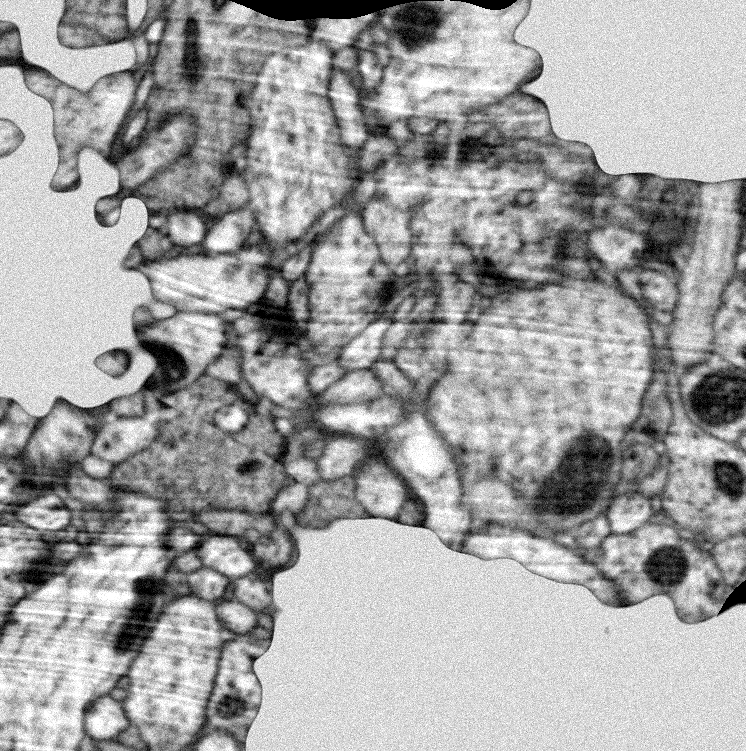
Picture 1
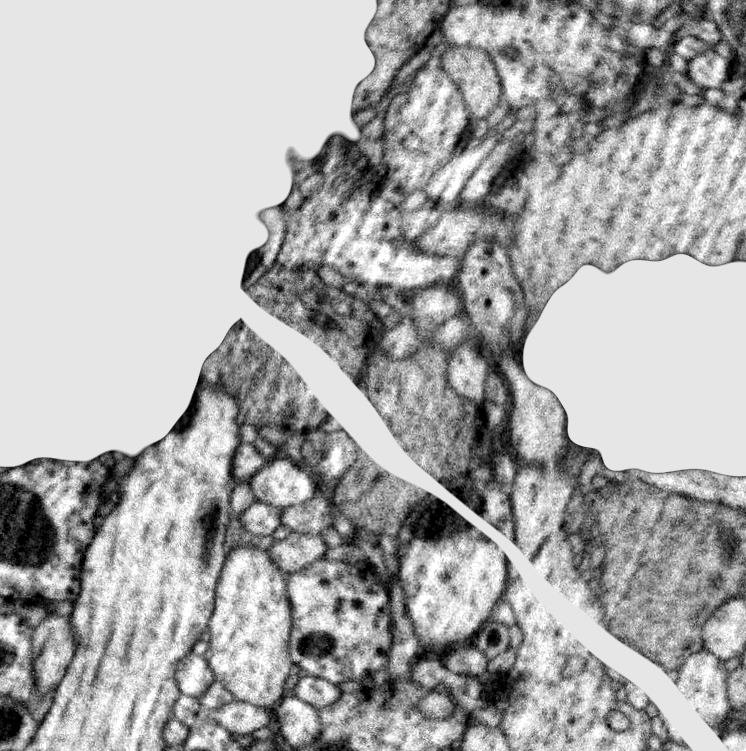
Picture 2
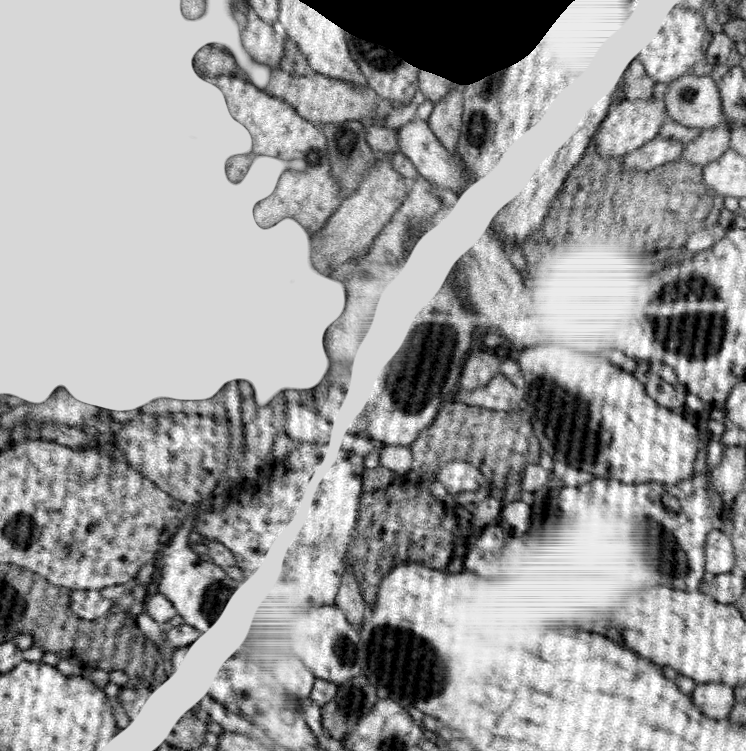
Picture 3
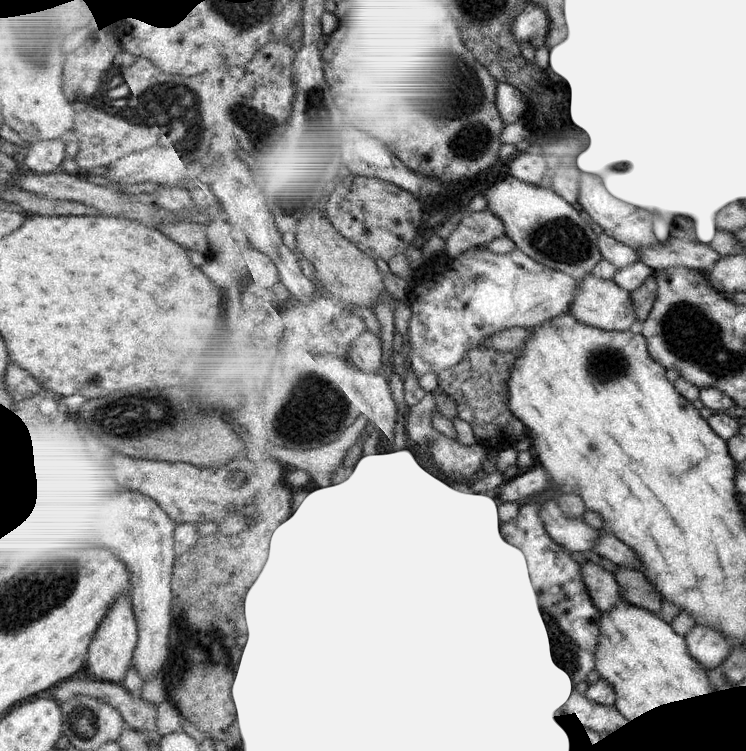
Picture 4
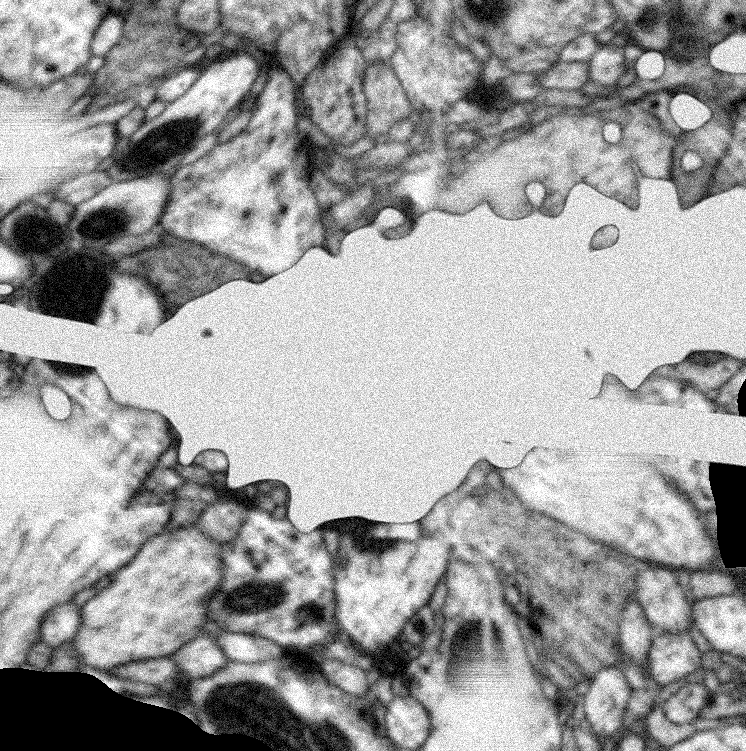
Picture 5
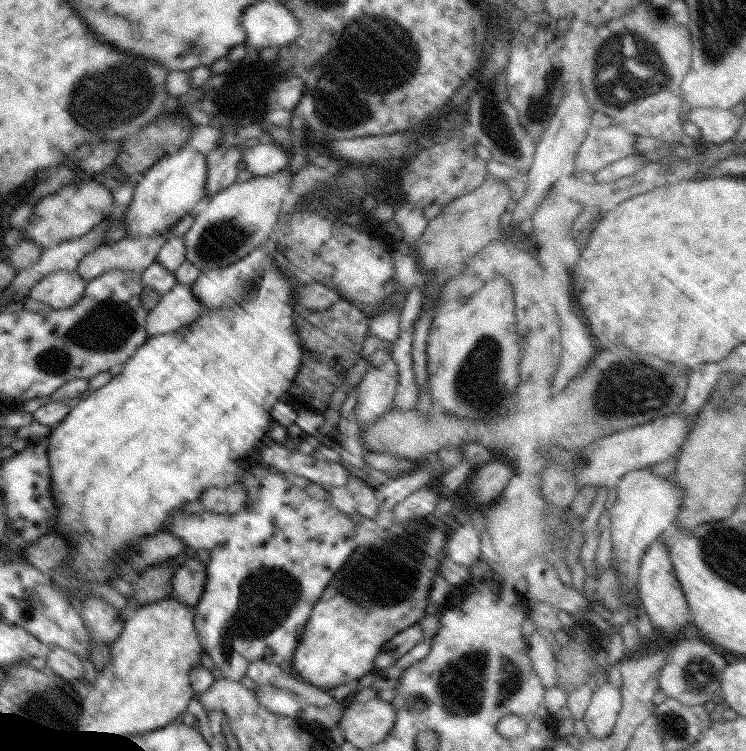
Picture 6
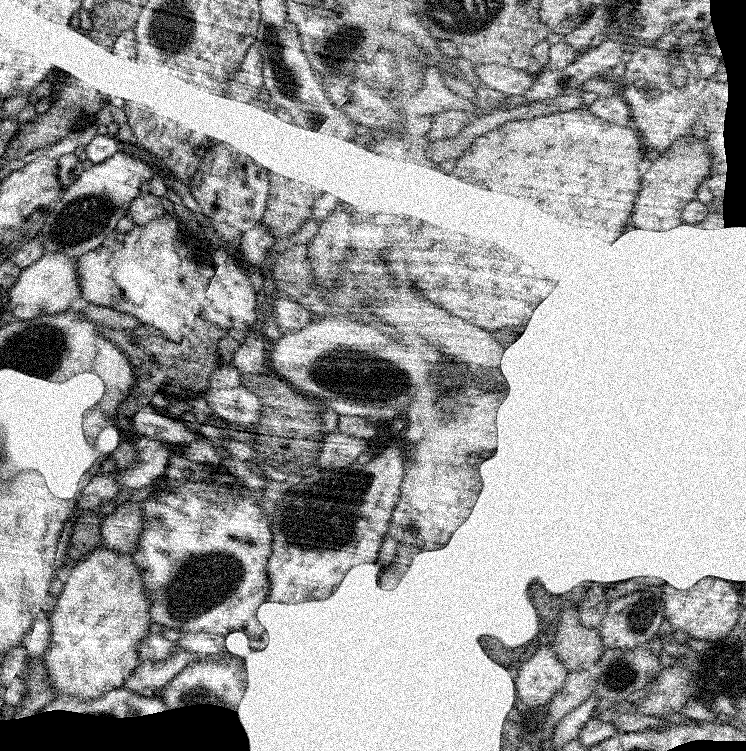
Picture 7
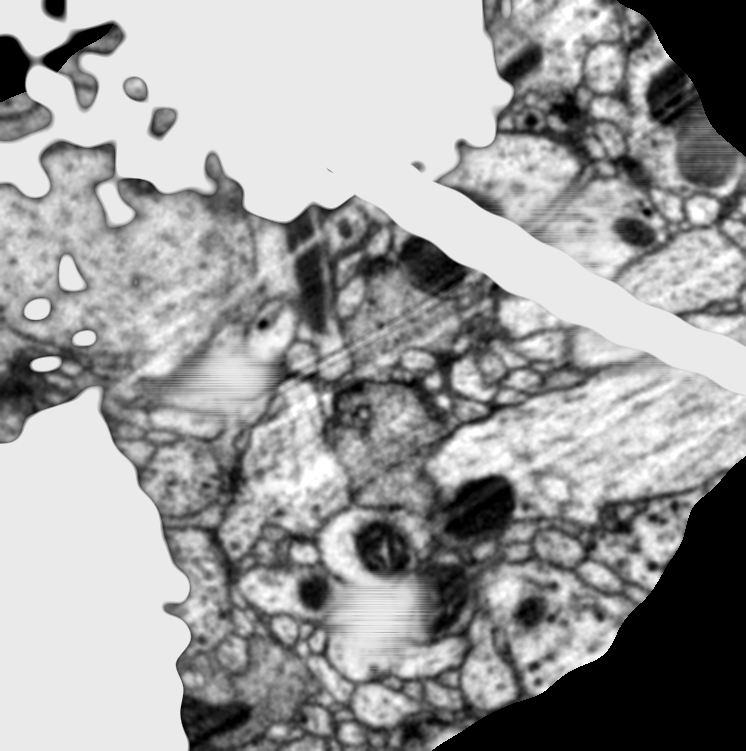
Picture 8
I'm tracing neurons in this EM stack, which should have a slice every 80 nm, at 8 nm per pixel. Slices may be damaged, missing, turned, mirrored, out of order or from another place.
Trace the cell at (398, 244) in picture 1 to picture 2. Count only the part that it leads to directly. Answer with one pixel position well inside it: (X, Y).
(477, 81)

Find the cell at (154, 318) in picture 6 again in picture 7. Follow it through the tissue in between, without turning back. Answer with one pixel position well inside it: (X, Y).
(48, 287)

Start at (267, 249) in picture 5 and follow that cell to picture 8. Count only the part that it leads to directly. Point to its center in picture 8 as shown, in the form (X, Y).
(287, 473)

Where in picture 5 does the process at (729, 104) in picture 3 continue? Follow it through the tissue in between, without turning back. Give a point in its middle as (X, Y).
(684, 707)

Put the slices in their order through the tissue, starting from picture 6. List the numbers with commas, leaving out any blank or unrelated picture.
6, 4, 7, 3, 5, 8, 2, 1

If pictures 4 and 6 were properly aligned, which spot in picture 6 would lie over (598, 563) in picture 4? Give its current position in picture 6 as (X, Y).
(199, 556)

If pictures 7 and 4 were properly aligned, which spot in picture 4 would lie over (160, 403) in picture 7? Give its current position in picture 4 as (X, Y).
(522, 460)

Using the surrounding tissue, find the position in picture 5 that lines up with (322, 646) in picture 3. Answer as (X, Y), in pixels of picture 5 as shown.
(102, 213)

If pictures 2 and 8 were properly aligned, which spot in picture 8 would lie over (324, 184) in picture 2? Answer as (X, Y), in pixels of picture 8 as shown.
(263, 515)

